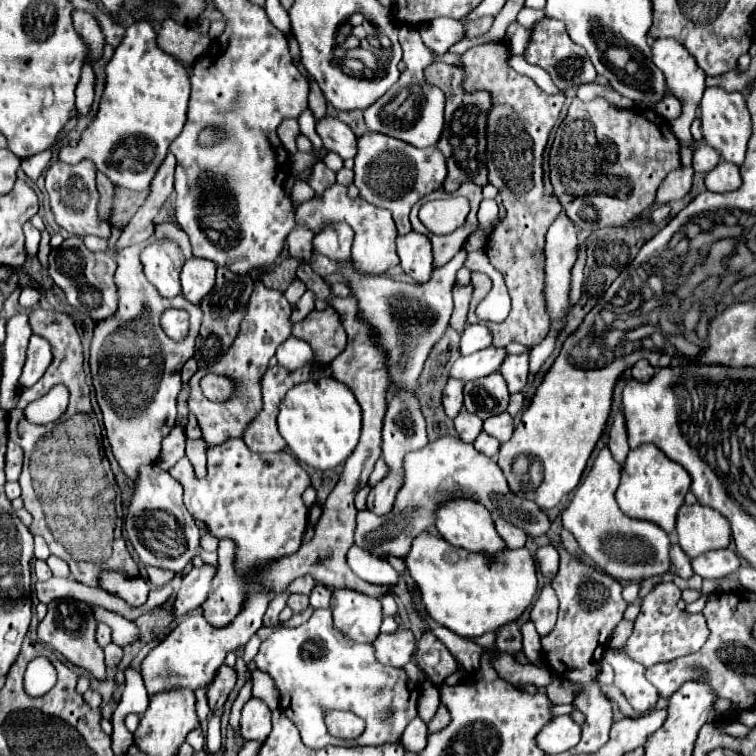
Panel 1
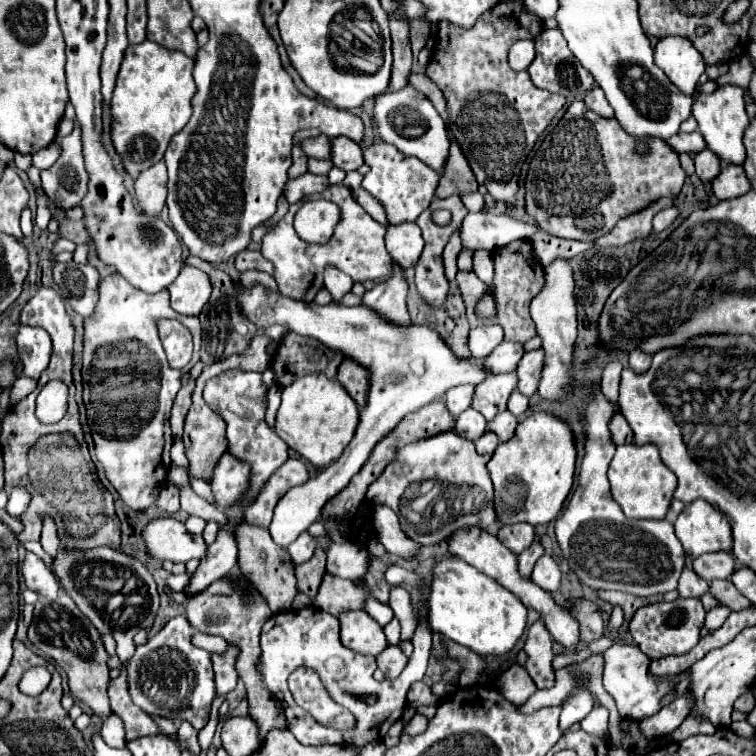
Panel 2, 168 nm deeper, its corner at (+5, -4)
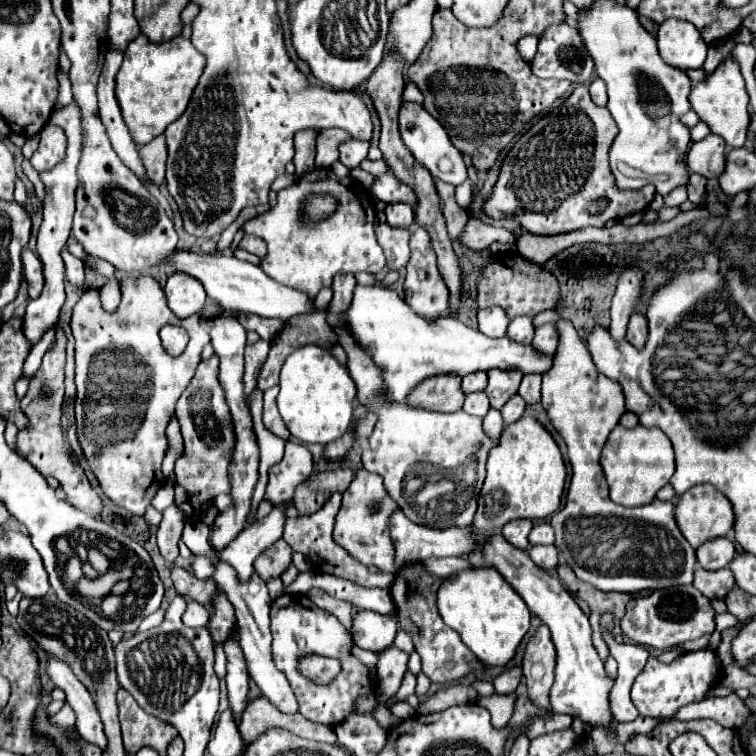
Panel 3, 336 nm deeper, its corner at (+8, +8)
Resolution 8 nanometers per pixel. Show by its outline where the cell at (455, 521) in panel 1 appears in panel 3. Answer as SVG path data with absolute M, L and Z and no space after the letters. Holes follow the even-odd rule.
M494 534L482 546L482 556L488 564L492 564L504 580L522 596L528 604L530 612L534 612L552 634L552 642L556 646L556 678L550 690L550 710L560 714L578 716L582 722L590 726L608 728L614 718L608 708L608 692L612 688L612 680L606 676L604 662L598 658L596 648L592 646L590 638L590 624L588 616L580 610L572 594L560 584L558 578L550 576L542 568L538 568L526 550L514 548L504 536Z

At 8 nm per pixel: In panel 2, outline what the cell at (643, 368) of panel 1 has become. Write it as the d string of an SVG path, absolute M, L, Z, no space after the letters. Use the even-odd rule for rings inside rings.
M635 348L629 352L629 368L635 372L647 372L651 366L651 354Z

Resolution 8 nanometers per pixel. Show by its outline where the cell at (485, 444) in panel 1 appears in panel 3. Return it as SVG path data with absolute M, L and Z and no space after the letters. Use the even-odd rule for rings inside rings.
M490 408L490 412L482 420L482 428L484 428L486 436L490 436L490 438L498 436L502 432L502 416L500 416L500 412Z

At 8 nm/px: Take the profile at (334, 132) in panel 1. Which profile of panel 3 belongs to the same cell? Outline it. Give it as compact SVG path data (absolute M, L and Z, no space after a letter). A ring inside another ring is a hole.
M350 138L350 140L342 142L338 150L340 150L340 158L338 160L352 170L352 168L356 168L366 158L366 154L368 154L368 142Z

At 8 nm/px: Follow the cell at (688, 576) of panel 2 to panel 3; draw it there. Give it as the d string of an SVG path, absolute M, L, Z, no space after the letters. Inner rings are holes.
M704 568L694 570L694 586L708 598L724 598L734 588L734 576L728 568L710 572Z

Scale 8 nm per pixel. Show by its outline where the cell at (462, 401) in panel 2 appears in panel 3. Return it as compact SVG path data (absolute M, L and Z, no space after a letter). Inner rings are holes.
M472 372L462 378L462 392L472 394L486 388L486 372Z

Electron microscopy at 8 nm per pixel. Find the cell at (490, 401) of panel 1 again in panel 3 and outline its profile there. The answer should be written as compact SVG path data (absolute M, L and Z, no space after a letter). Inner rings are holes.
M490 370L488 374L488 386L486 396L490 400L490 408L502 408L502 404L518 392L522 372L506 372L506 370Z

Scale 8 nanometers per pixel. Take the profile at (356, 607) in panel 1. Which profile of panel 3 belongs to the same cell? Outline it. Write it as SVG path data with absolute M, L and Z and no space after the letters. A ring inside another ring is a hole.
M358 610L354 614L352 624L352 638L354 644L362 650L370 650L374 654L380 654L388 646L392 646L394 636L398 630L398 622L390 616L382 616L370 610Z

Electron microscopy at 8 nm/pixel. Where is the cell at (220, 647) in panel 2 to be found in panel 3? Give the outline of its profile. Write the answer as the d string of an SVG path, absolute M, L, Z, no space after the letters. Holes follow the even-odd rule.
M192 602L192 606L186 608L182 620L188 628L206 628L208 622L210 622L210 610L204 608L204 606L198 606L196 602Z

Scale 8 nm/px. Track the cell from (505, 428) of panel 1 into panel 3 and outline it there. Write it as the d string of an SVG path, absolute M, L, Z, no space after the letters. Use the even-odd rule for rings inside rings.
M516 394L516 396L512 396L512 398L510 398L502 408L500 408L502 418L504 418L504 424L508 426L508 424L516 422L516 420L522 416L524 408L526 408L526 402L524 402L518 394Z

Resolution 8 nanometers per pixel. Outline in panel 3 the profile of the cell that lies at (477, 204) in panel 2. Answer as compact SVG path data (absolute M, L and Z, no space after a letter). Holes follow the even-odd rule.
M402 102L400 104L400 114L398 114L398 124L400 124L400 134L402 134L404 146L414 154L414 158L422 166L426 166L430 170L430 174L434 178L440 178L440 180L444 180L452 186L458 186L468 178L462 154L452 146L444 126L432 114L428 114L422 104Z

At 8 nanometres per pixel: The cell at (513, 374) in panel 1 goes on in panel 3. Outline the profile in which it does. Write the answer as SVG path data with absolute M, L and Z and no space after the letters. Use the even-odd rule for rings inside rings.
M544 324L536 328L534 340L532 340L532 348L536 352L542 352L544 356L548 356L548 354L554 354L556 346L558 346L558 334L554 330L554 324Z

